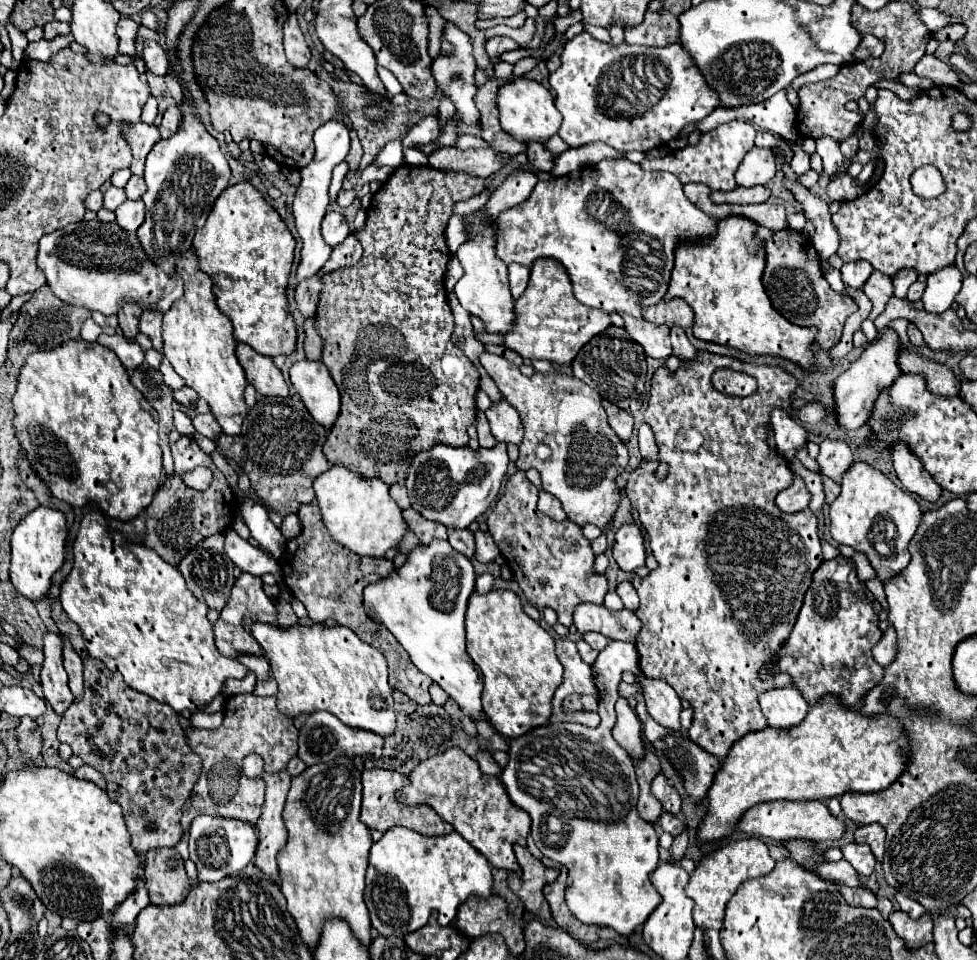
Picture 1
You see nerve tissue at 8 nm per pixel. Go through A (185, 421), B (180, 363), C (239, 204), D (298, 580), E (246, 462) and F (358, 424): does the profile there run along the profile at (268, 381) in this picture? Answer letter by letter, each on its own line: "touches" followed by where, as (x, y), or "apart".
A: apart
B: touches (239, 363)
C: touches (255, 350)
D: apart
E: touches (273, 395)
F: apart

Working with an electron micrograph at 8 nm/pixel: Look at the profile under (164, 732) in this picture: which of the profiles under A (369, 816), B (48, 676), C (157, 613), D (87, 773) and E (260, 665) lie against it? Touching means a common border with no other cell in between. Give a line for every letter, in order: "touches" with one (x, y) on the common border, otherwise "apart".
A: apart
B: touches (68, 707)
C: touches (129, 685)
D: touches (98, 771)
E: apart

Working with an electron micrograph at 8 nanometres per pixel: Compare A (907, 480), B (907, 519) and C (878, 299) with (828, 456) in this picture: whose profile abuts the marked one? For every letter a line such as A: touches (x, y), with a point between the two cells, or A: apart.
A: apart
B: touches (845, 472)
C: apart

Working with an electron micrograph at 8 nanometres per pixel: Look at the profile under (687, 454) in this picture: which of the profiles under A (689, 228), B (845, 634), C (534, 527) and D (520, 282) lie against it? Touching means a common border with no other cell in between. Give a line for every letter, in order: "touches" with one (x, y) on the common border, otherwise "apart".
A: apart
B: touches (797, 614)
C: apart
D: apart

